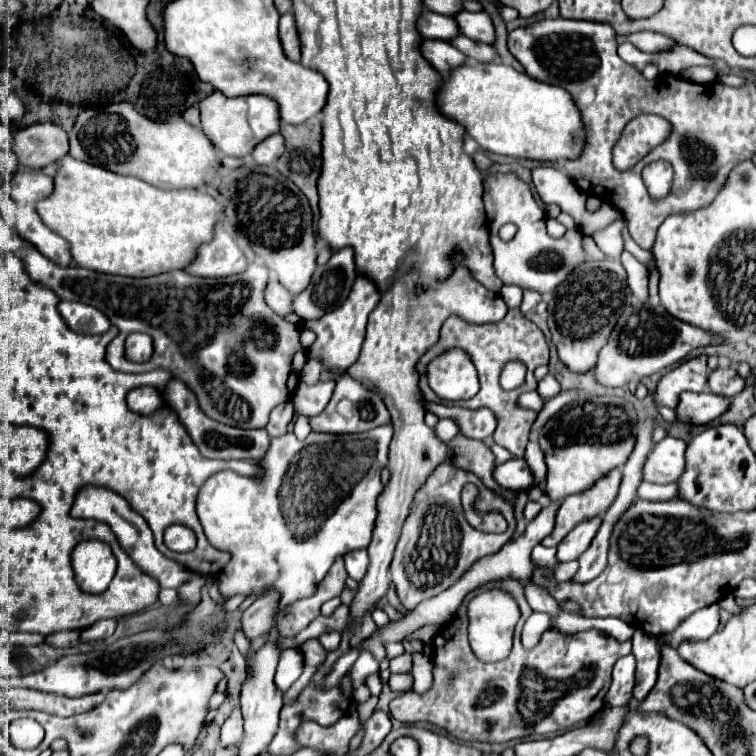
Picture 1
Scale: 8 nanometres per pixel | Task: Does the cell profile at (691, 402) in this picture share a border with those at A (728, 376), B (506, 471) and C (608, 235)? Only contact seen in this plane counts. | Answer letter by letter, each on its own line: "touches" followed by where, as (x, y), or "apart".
A: touches (719, 395)
B: apart
C: apart

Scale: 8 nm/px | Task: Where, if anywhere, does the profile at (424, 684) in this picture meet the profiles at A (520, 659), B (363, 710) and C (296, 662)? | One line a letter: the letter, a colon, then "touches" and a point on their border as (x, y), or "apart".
A: touches (431, 681)
B: apart
C: apart

